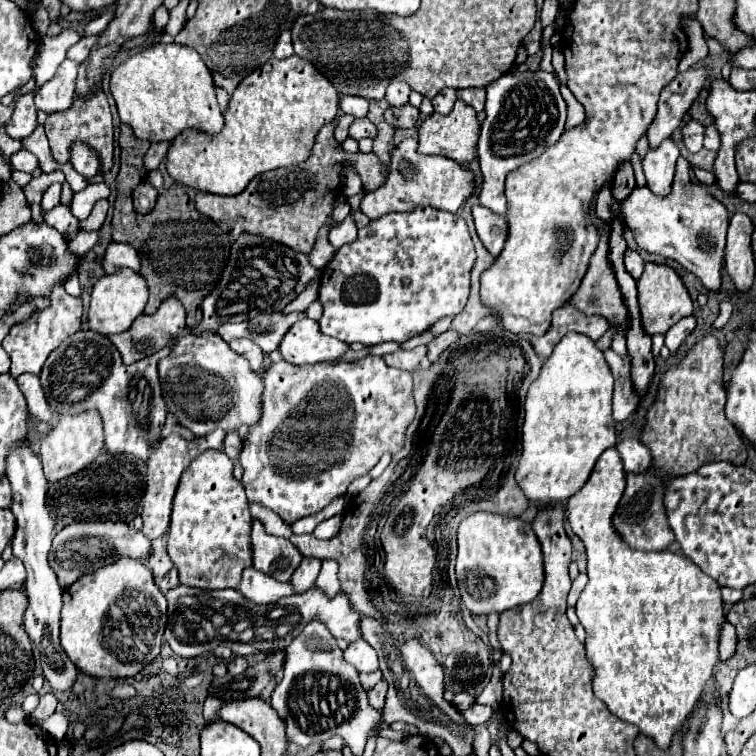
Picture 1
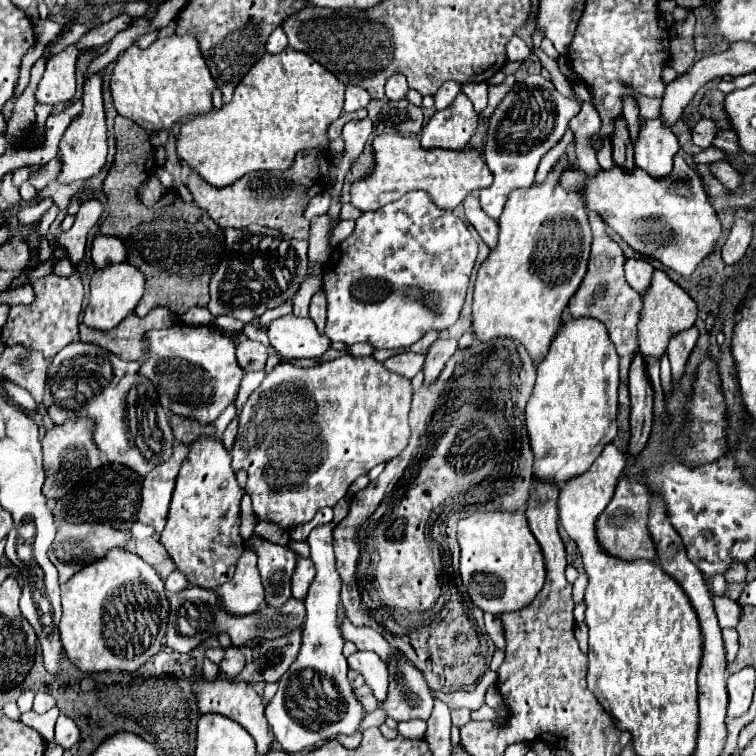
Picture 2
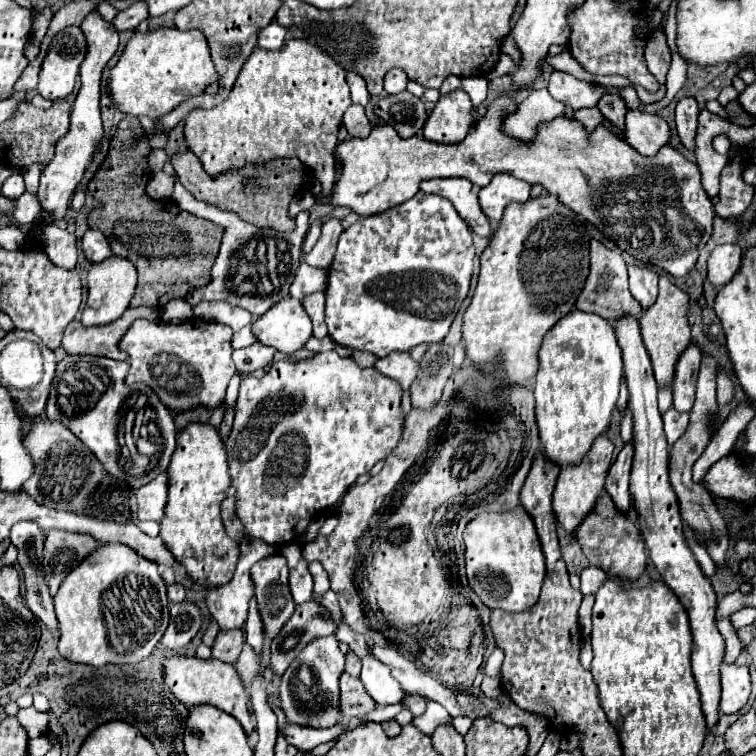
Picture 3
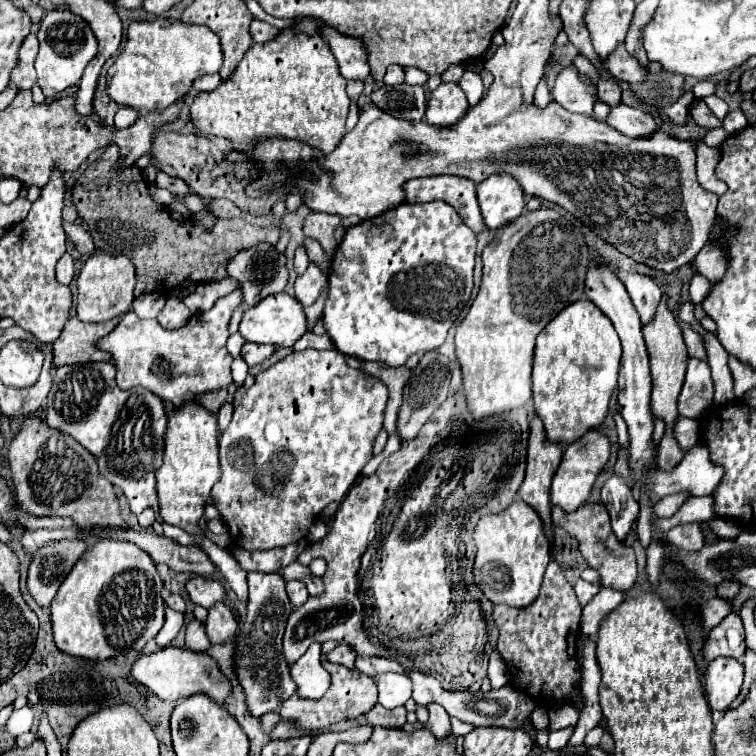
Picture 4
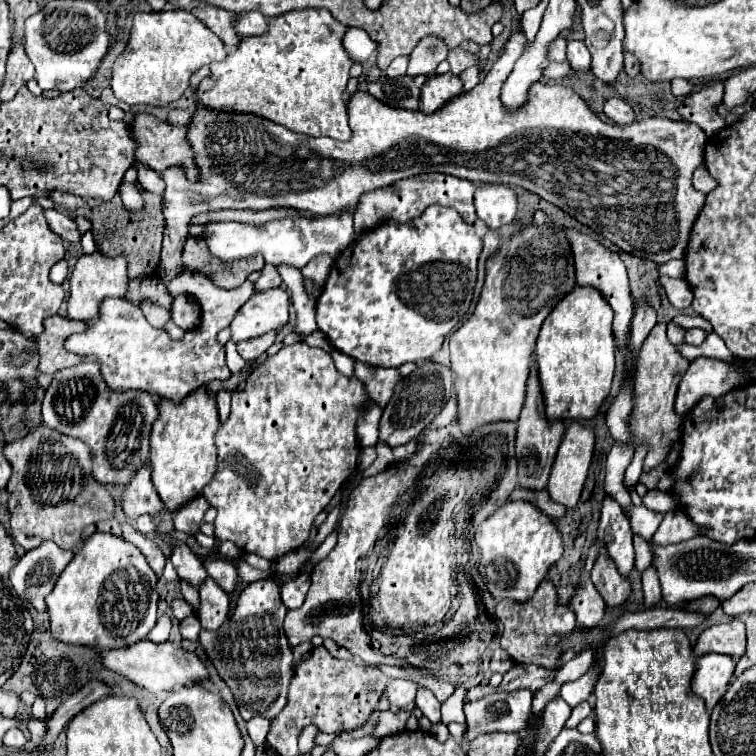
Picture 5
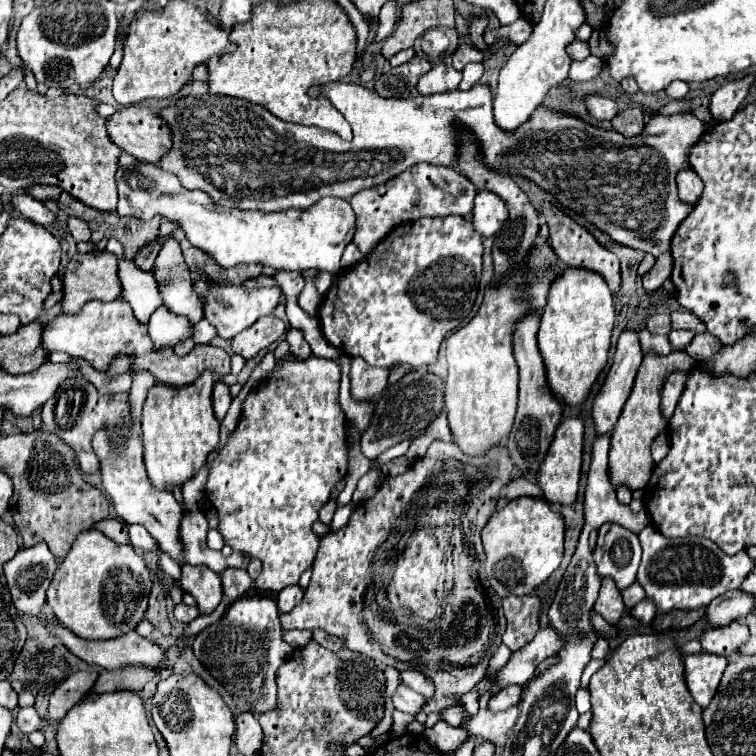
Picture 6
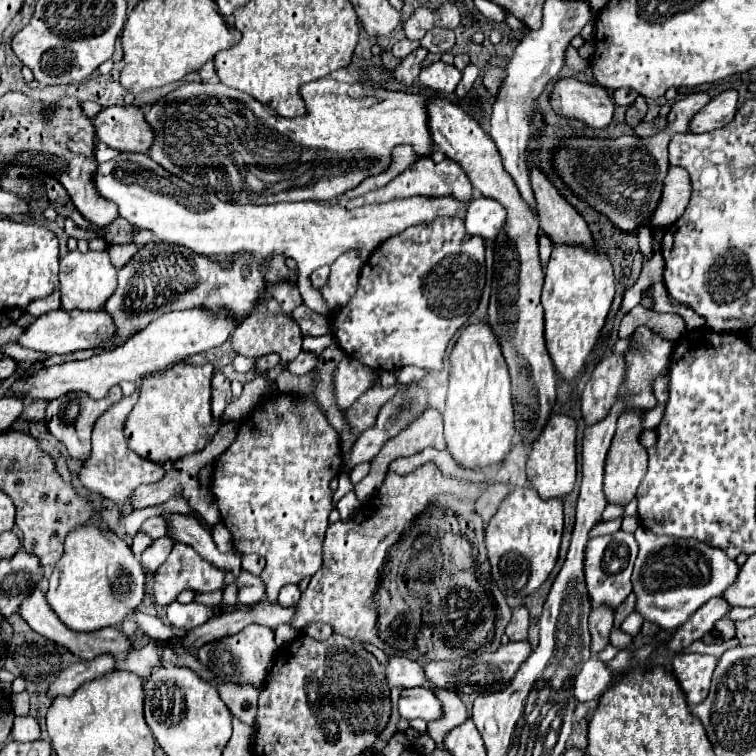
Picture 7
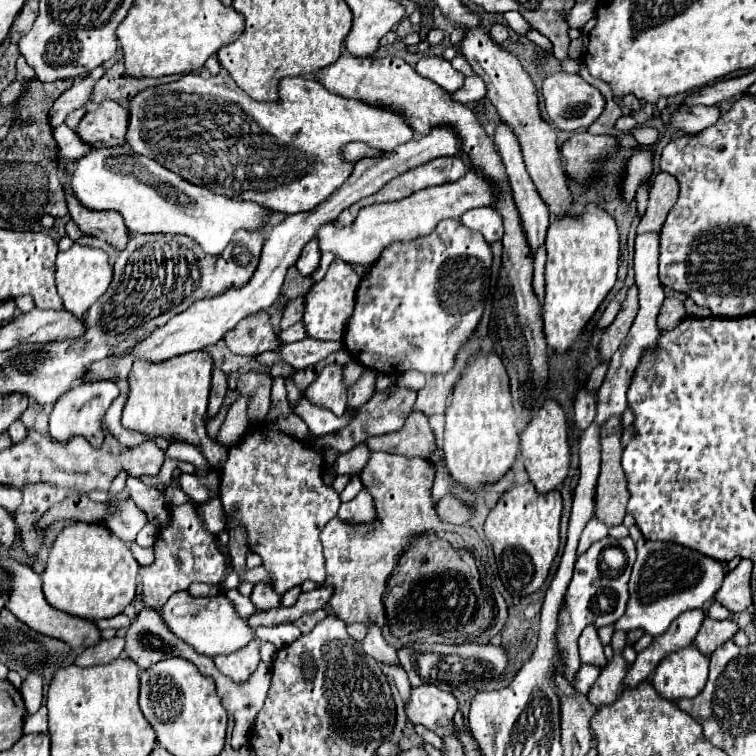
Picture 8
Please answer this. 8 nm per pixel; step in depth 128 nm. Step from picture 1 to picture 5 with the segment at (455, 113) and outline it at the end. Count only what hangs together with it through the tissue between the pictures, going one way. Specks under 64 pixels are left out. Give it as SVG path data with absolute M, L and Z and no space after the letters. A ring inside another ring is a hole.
M452 72L442 76L432 76L422 86L422 112L434 114L462 94L462 82Z

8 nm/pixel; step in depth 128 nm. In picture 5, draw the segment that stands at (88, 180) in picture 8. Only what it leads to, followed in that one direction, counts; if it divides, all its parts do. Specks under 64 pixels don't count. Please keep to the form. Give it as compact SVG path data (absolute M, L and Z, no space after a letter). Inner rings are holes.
M130 168L120 184L120 196L122 196L122 202L128 210L140 210L142 208L142 196L136 188L138 184L138 178L136 178L136 170ZM342 212L342 216L318 216L318 218L294 218L294 220L278 220L268 222L262 226L254 224L242 224L242 222L212 222L206 224L204 240L208 242L208 248L214 256L218 256L224 262L248 258L262 254L266 262L278 266L278 264L290 264L294 268L304 268L310 258L318 254L330 254L336 256L344 248L348 248L354 240L354 224L352 214Z

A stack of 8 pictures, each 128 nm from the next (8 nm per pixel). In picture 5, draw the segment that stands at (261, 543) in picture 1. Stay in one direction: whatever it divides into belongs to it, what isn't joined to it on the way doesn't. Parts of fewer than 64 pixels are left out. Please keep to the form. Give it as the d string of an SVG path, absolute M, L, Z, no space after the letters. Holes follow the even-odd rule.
M258 580L242 588L230 622L226 622L218 632L202 630L200 634L200 642L206 648L208 658L232 690L240 714L244 718L252 718L248 722L248 734L252 736L256 746L262 746L266 742L272 726L272 720L264 716L276 716L284 708L288 698L288 684L294 676L294 658L282 626L284 616L286 606L280 600L280 586L274 580ZM268 644L276 644L276 658L256 658L256 650L262 650Z

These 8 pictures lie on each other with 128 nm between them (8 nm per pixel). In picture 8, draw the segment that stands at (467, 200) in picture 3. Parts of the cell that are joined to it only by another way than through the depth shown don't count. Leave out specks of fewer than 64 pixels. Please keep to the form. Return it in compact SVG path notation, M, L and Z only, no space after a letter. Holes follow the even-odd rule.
M458 154L426 162L418 168L412 168L410 172L390 180L374 196L362 198L356 204L352 204L350 208L342 210L342 214L338 216L338 222L352 222L356 218L356 212L362 206L368 206L368 204L374 204L374 202L402 200L402 198L406 198L406 196L410 196L418 190L424 190L424 188L430 188L430 186L442 186L446 182L456 182L458 178L462 178L466 174L466 170L468 170L468 166L464 164L464 160Z

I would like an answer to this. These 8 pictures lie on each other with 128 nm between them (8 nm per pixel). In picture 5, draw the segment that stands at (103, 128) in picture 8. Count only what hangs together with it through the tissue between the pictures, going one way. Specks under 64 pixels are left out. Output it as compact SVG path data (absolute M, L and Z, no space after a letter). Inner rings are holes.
M136 114L134 118L134 138L138 140L138 154L136 154L136 160L156 172L164 172L168 168L172 168L174 164L180 166L186 174L188 180L196 182L200 178L200 168L196 164L196 156L194 156L194 150L190 148L190 142L188 142L188 128L184 126L174 126L174 124L168 124L168 122L160 122L158 118L150 116L150 114Z

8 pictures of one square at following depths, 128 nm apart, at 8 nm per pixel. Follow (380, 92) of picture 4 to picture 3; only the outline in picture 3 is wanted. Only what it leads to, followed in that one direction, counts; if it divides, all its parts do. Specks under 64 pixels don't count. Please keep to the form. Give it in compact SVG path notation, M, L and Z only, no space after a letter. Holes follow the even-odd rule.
M408 90L398 96L386 96L374 106L374 114L388 126L392 126L402 138L410 138L424 128L428 118L424 102L412 96Z

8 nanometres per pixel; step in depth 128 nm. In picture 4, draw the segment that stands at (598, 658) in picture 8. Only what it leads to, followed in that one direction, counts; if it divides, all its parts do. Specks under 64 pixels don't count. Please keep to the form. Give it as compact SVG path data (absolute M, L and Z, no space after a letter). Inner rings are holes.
M584 504L578 508L578 512L562 512L560 508L552 506L552 522L554 526L564 528L572 538L578 540L578 550L584 556L584 560L596 568L602 576L602 584L606 588L614 590L630 590L636 582L636 556L632 546L626 542L620 542L610 526L610 516L606 506L600 504Z

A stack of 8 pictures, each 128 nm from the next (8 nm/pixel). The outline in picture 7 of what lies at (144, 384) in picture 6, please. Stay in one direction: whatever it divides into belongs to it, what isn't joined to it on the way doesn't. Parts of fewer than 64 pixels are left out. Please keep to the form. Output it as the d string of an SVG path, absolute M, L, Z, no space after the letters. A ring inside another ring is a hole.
M140 378L136 382L136 392L124 400L120 400L118 404L110 406L98 420L96 420L96 426L94 426L94 432L92 432L92 454L90 458L82 464L82 470L80 470L80 482L116 502L116 506L122 510L122 516L128 516L134 512L134 506L130 502L130 496L134 494L134 490L142 484L154 484L158 482L162 476L164 476L164 468L158 468L158 464L150 464L150 460L142 460L142 456L138 456L136 452L132 452L126 444L126 438L124 438L124 424L126 424L126 418L128 414L132 412L136 400L138 400L138 394L140 394L140 382L144 378Z

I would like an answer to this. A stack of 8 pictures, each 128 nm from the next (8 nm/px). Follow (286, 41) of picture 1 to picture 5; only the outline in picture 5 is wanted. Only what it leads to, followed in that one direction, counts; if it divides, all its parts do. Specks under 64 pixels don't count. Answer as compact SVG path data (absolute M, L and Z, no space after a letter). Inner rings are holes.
M244 12L238 16L236 30L240 36L262 36L266 34L268 28L268 18L262 16L260 12Z

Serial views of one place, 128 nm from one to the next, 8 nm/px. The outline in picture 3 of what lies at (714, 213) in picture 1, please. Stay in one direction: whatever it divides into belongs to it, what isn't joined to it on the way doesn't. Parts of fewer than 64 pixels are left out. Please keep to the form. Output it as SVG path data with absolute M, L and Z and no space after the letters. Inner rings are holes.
M508 96L496 98L484 120L480 120L462 140L462 144L434 144L424 140L420 134L412 138L400 138L394 128L388 126L376 126L372 128L368 138L348 138L342 144L336 146L336 156L344 160L344 174L340 182L334 186L334 192L330 196L330 202L336 206L346 206L354 210L360 216L374 214L386 208L392 208L408 198L412 198L424 180L434 178L466 178L472 184L484 188L490 184L490 178L494 174L510 174L520 180L526 180L528 184L542 184L550 194L556 194L568 208L572 208L576 214L592 222L606 238L614 240L618 248L632 254L644 264L654 264L670 272L672 276L680 278L686 276L700 254L700 248L706 244L706 240L712 234L712 220L714 220L714 206L710 198L706 196L702 182L700 182L700 170L696 164L692 164L684 154L674 150L672 146L662 148L662 152L654 158L644 158L626 144L626 140L618 138L614 132L608 132L604 126L598 126L590 136L586 130L570 120L570 118L558 118L550 124L540 124L540 132L536 136L536 142L532 146L526 146L514 138L508 138L502 134L502 112L512 112L516 108L516 102Z

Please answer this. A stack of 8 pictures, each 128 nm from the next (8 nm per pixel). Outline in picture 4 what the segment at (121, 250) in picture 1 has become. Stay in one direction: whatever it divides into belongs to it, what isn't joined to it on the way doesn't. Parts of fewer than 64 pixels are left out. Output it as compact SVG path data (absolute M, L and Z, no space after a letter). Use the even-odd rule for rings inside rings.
M64 224L64 230L66 230L68 240L76 246L76 250L80 254L88 254L90 256L90 254L96 252L96 246L92 242L92 236L80 224Z

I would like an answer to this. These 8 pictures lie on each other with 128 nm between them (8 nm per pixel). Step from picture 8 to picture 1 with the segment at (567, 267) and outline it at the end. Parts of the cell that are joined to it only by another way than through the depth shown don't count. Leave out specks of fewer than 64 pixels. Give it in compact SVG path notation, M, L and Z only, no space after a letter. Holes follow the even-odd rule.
M566 334L544 362L524 402L526 418L516 484L530 504L536 508L554 508L570 500L590 478L598 456L616 444L612 392L614 378L602 350L588 336Z

